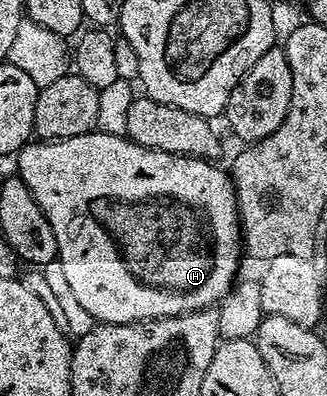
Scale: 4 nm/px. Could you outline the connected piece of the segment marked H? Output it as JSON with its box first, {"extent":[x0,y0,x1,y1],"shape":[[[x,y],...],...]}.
{"extent":[16,129,244,323],"shape":[[[95,129],[87,135],[71,139],[31,141],[16,155],[17,176],[28,185],[44,217],[48,217],[48,225],[52,225],[52,233],[56,233],[57,258],[64,265],[64,273],[76,293],[76,298],[80,300],[80,305],[84,305],[84,309],[88,309],[88,313],[92,313],[92,317],[98,323],[139,323],[142,319],[167,319],[213,308],[231,291],[239,278],[238,262],[244,259],[238,192],[234,190],[233,178],[227,172],[225,175],[210,159],[195,159],[193,155],[173,155],[148,149],[139,143],[133,143],[128,137],[119,135],[105,135],[102,129]]]}

